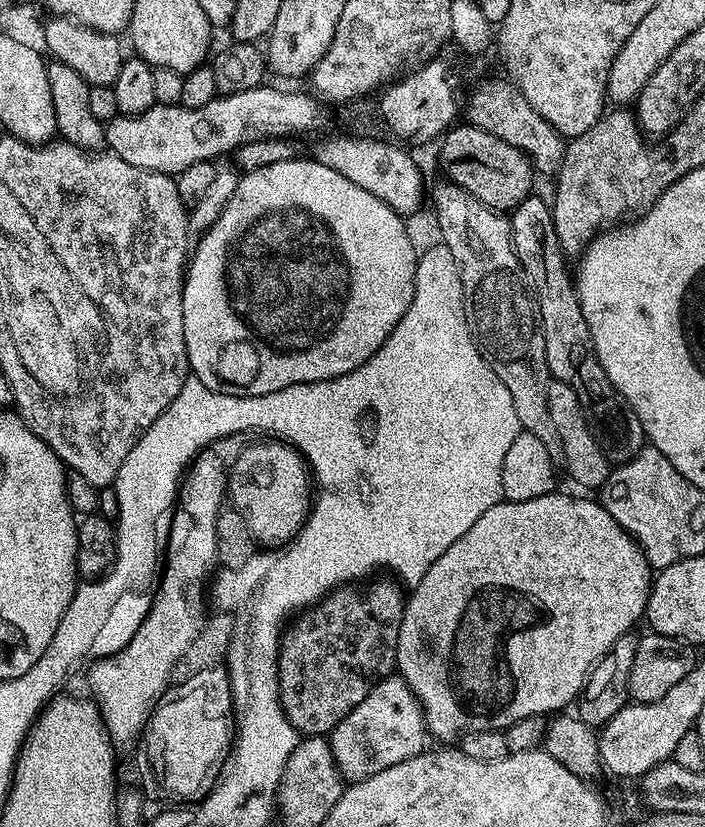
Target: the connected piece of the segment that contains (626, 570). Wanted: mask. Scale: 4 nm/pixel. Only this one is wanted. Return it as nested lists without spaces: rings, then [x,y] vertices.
[[[557,490],[542,498],[530,498],[530,502],[514,502],[504,500],[490,506],[442,558],[438,558],[426,570],[426,574],[411,589],[412,597],[407,597],[404,605],[404,617],[398,630],[398,646],[396,647],[396,668],[400,677],[408,683],[410,690],[420,700],[424,709],[424,722],[429,733],[432,732],[440,740],[459,741],[467,732],[503,730],[527,716],[556,714],[568,703],[581,695],[582,689],[589,679],[588,671],[596,659],[607,657],[614,642],[619,636],[631,633],[636,623],[641,623],[644,607],[648,604],[648,592],[652,589],[653,569],[644,556],[639,544],[610,514],[603,504],[595,499],[583,500],[580,496],[563,496]]]

